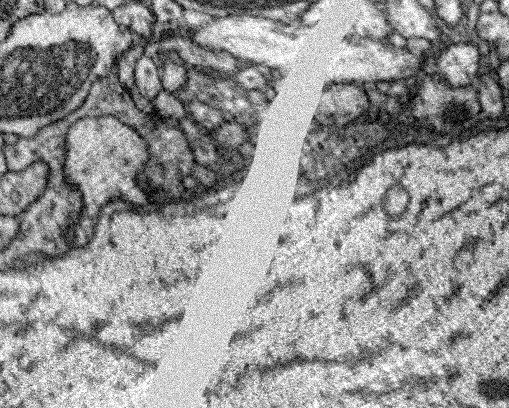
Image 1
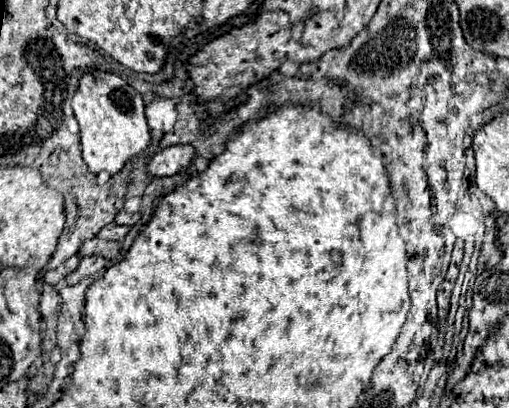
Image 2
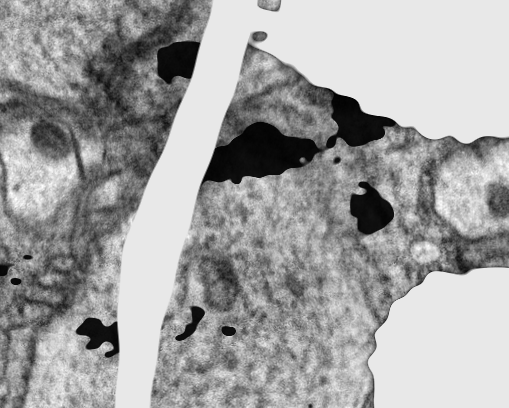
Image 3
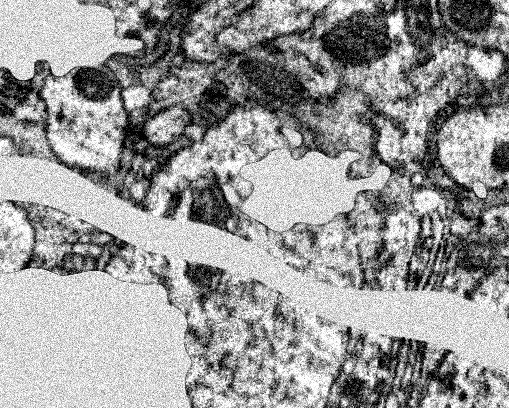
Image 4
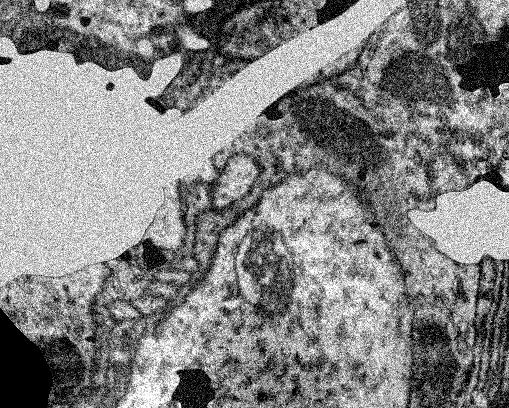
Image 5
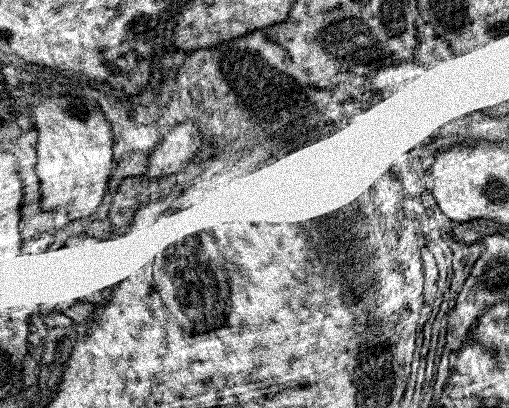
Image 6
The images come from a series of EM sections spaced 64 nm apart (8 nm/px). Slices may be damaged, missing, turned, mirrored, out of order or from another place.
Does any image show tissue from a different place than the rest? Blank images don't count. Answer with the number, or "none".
1

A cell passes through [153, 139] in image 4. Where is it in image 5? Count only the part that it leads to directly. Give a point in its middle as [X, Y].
[239, 175]

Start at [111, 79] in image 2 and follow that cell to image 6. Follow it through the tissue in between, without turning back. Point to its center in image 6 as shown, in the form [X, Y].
[75, 159]

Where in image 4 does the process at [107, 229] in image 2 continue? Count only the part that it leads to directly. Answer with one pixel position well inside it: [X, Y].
[86, 250]

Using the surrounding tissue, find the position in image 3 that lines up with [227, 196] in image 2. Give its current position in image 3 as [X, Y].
[202, 240]

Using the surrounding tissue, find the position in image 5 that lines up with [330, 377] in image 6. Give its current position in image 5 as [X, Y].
[379, 358]

